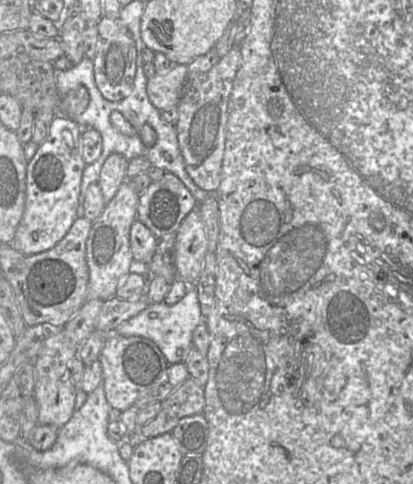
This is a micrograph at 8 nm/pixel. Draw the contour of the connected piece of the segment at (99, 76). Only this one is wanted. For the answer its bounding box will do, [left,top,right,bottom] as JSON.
[92,16,136,102]

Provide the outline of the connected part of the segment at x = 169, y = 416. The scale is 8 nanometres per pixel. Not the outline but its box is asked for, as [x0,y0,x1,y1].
[139,378,204,438]

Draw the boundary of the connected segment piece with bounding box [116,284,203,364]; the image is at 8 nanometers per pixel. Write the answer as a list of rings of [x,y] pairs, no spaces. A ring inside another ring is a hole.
[[[194,288],[175,304],[166,304],[164,301],[149,304],[147,308],[139,312],[127,321],[124,321],[116,329],[116,332],[122,336],[140,336],[152,340],[164,354],[169,364],[181,363],[182,352],[188,352],[192,347],[192,336],[196,326],[203,320],[201,313],[198,293]],[[151,312],[158,316],[155,319],[149,317]]]

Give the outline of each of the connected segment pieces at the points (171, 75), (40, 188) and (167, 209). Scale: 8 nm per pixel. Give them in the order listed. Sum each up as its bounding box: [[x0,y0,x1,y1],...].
[[147,64,189,111],[9,115,87,255],[137,172,198,238]]

